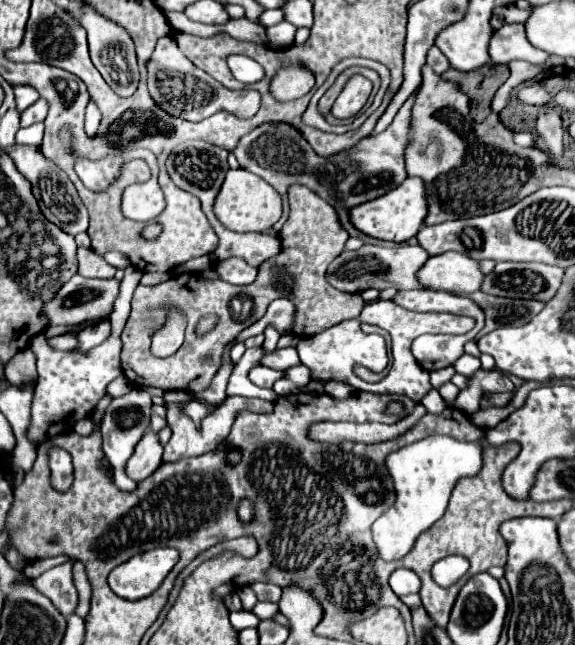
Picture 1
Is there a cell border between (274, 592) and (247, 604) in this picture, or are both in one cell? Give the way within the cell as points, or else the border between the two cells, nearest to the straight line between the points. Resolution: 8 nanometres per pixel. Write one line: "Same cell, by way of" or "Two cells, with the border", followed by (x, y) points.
Two cells, with the border (249, 585), (253, 592), (256, 593), (259, 602)

